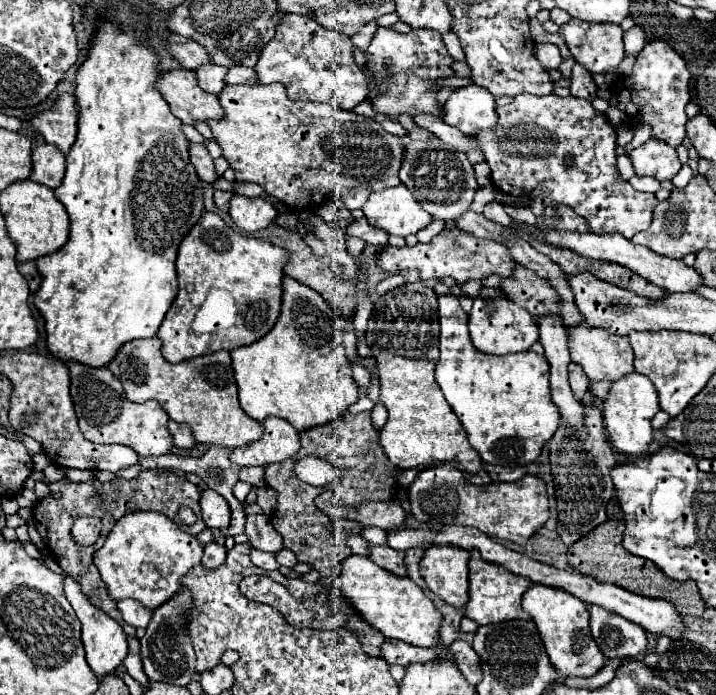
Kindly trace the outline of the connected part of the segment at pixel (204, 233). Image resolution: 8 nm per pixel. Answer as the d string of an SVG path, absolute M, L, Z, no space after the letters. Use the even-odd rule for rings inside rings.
M205 212L197 226L183 238L177 252L177 280L179 292L165 314L161 328L157 330L157 338L163 342L163 358L167 362L183 362L195 356L211 354L217 350L235 350L239 346L253 344L257 338L263 338L279 318L281 310L281 282L283 282L283 266L287 264L289 254L277 246L261 238L241 236L233 228L229 228L221 216L213 212ZM223 288L229 290L237 304L237 322L219 332L197 336L191 328L197 310L205 302L209 290Z

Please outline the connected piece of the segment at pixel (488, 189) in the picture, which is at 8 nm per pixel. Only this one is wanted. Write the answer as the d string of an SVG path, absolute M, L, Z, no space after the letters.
M493 184L481 186L481 188L477 190L477 194L475 194L475 200L473 200L473 204L471 204L471 210L475 210L475 212L483 212L483 206L489 204L489 202L493 202L495 196L497 196L497 190L495 190Z

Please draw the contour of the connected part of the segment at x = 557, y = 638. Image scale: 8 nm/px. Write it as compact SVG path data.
M529 586L523 594L523 610L533 618L541 640L545 644L551 664L563 676L593 676L605 664L605 656L589 634L589 610L587 604L565 590L553 590L551 586Z

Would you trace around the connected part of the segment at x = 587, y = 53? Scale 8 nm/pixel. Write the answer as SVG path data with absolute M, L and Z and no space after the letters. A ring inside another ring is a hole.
M571 18L561 26L559 34L567 42L573 58L591 74L609 72L625 58L621 26Z

